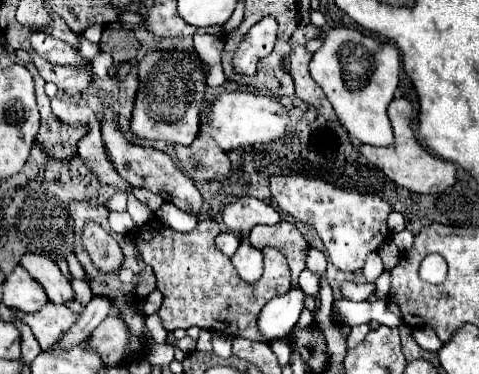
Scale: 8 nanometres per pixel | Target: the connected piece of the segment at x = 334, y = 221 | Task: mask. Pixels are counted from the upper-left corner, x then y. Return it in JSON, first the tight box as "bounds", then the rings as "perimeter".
{"bounds":[271,174,393,270],"perimeter":[[[287,174],[271,176],[271,196],[277,200],[281,210],[291,214],[295,220],[311,224],[317,230],[327,248],[329,260],[339,270],[361,270],[367,254],[379,250],[381,244],[391,236],[387,228],[387,216],[393,212],[393,208],[377,194],[361,194],[339,188],[317,176]]]}

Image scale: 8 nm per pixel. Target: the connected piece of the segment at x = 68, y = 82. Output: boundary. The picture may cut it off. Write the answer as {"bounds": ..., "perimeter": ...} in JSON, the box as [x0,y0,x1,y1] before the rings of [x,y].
{"bounds":[33,56,91,96],"perimeter":[[[37,56],[37,60],[33,60],[33,62],[45,82],[57,84],[57,88],[67,92],[69,96],[81,94],[91,82],[91,74],[87,70],[73,68],[73,66],[55,66],[55,64],[43,60],[41,56]]]}

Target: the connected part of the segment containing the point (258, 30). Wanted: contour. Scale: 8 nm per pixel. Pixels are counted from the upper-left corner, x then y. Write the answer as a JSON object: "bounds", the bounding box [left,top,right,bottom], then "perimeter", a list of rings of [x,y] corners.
{"bounds":[233,16,277,74],"perimeter":[[[265,16],[261,22],[257,22],[247,36],[243,38],[233,64],[239,74],[255,74],[255,62],[261,56],[271,54],[277,40],[277,20],[273,16]]]}

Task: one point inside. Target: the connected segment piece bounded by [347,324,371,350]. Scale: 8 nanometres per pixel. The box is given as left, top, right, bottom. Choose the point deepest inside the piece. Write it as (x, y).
(357, 333)

